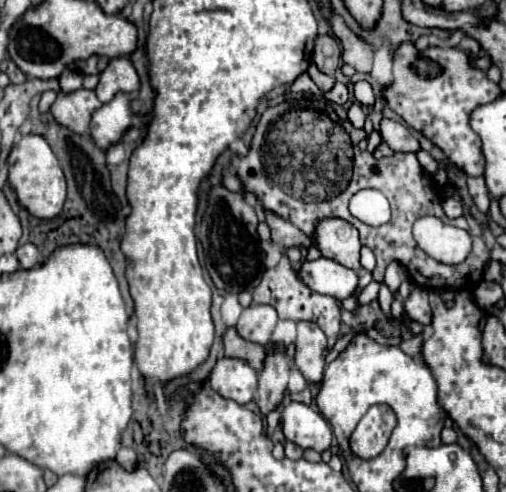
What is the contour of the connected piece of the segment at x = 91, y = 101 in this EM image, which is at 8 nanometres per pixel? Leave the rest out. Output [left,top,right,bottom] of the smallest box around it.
[51,89,101,133]

